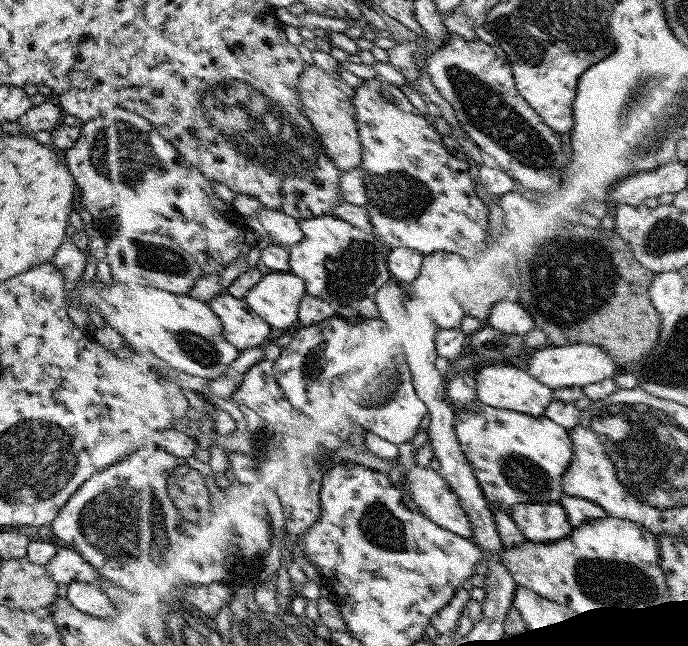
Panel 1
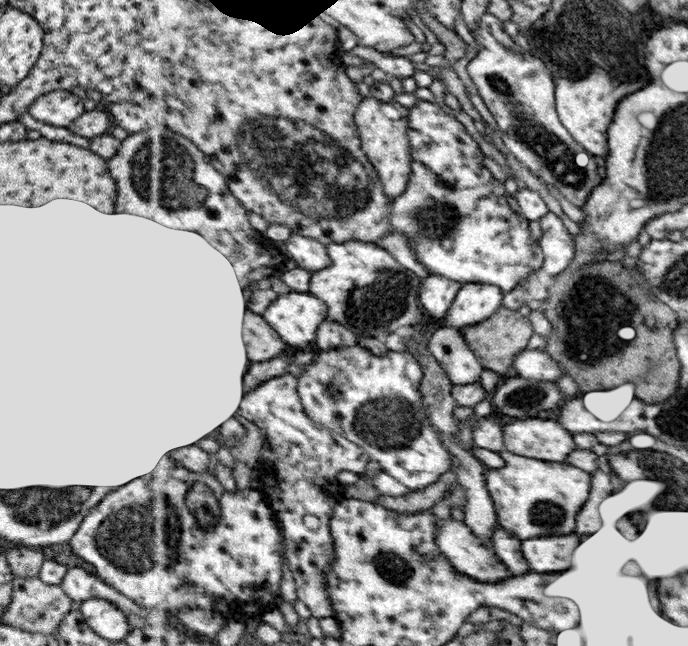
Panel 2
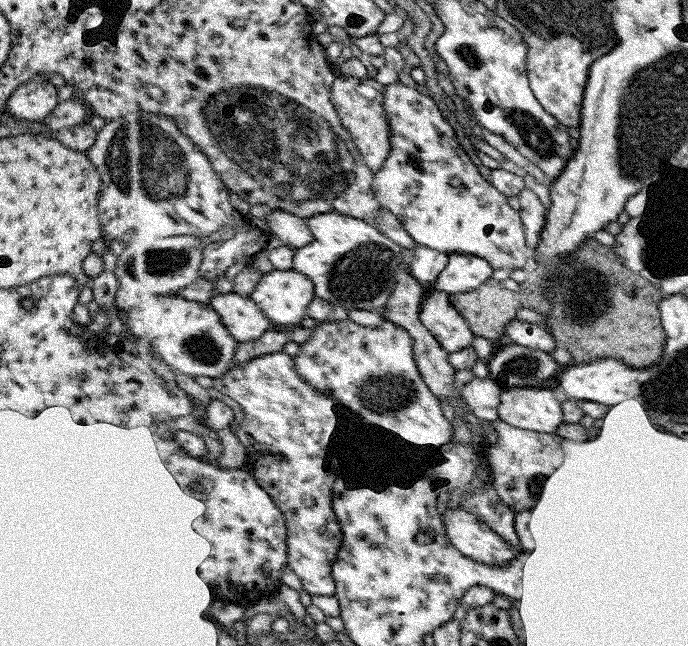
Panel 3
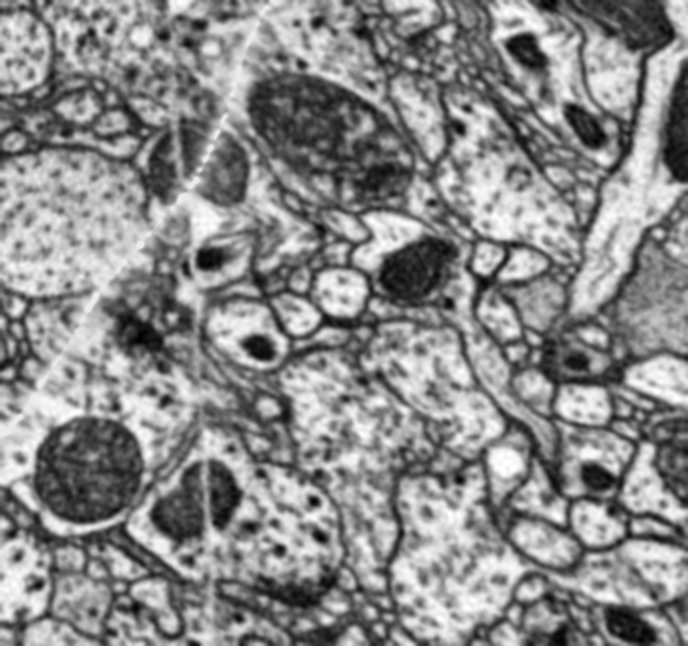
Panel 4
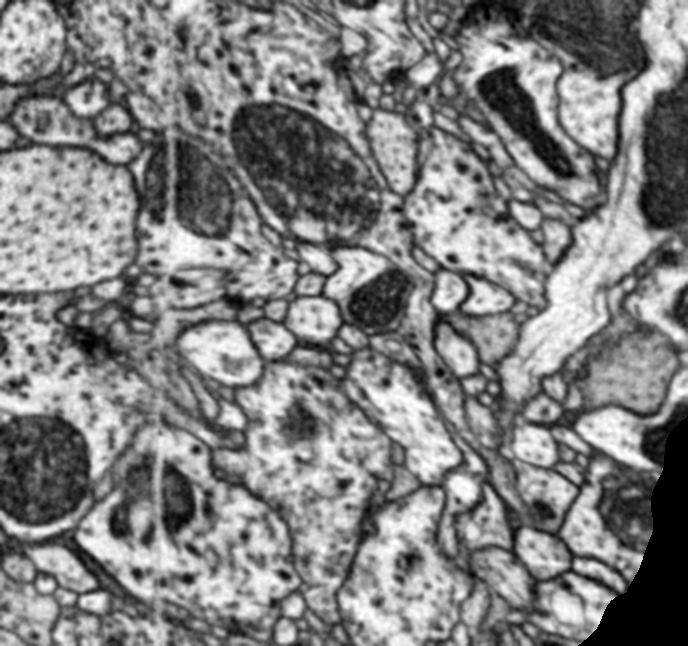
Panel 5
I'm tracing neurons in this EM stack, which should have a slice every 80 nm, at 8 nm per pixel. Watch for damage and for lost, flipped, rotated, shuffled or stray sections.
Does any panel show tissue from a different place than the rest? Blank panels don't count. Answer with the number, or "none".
none

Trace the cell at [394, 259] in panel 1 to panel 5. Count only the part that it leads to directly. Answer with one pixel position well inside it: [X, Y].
[452, 288]

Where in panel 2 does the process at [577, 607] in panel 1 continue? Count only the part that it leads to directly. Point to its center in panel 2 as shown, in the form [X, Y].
[400, 602]

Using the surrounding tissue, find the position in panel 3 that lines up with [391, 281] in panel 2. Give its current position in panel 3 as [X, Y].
[372, 254]

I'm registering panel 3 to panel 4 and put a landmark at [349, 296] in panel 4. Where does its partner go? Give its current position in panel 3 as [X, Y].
[296, 301]

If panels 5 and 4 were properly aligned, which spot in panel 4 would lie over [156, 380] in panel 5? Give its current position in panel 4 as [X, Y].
[196, 373]

